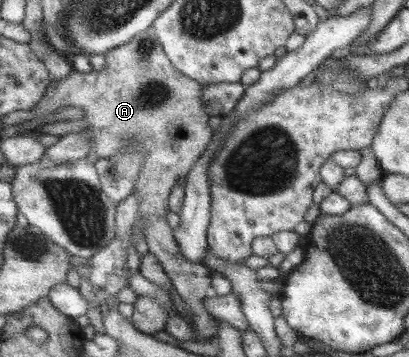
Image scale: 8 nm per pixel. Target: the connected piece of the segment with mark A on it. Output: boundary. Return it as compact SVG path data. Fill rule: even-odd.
M149 26L147 29L136 33L126 44L121 44L115 46L111 51L107 52L104 55L104 62L105 67L101 71L93 71L91 70L88 73L80 73L74 70L70 71L70 74L65 79L52 79L48 83L46 87L46 91L43 94L43 97L32 107L31 111L36 113L36 116L45 117L53 113L58 107L81 107L85 114L81 119L85 117L88 122L88 126L85 129L85 133L89 135L89 152L87 153L94 153L98 160L106 160L109 157L113 157L115 153L119 153L121 149L125 149L125 147L133 147L143 160L141 160L141 172L139 172L139 176L137 176L137 180L133 184L133 191L131 193L135 193L137 197L139 197L139 204L137 204L137 218L142 219L142 226L144 227L144 240L146 241L146 245L148 247L148 252L152 253L157 259L159 265L163 269L165 276L170 280L173 289L178 293L181 300L185 302L187 306L187 311L189 311L190 315L190 323L192 325L192 330L194 331L194 339L195 341L209 339L215 335L217 328L218 328L218 321L209 315L209 312L203 307L202 299L211 293L210 287L210 271L207 270L201 264L195 265L195 263L191 264L185 259L185 256L180 252L178 248L177 242L175 241L174 235L172 234L173 230L169 227L167 220L165 219L165 215L168 212L167 205L168 205L168 195L170 194L171 188L175 185L179 177L183 177L189 173L189 169L193 167L193 163L197 161L197 157L207 149L209 143L211 143L211 139L213 139L213 132L208 125L208 115L203 111L202 108L202 85L197 83L195 80L192 80L190 77L179 73L172 65L171 62L168 60L168 57L165 55L165 52L162 50L161 45L157 41L155 30L152 26Z

